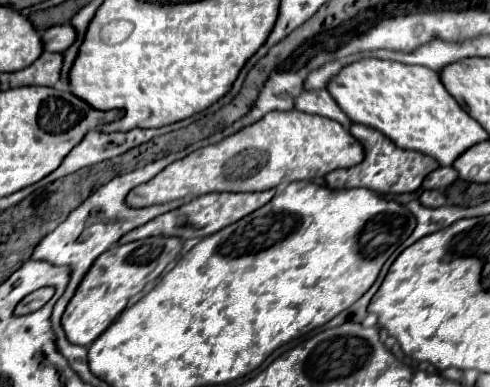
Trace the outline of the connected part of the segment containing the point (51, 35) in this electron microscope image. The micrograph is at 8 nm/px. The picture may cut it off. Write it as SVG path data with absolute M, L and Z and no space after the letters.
M56 25L42 33L42 47L44 47L44 51L62 53L74 43L74 39L76 39L76 31L72 27Z

